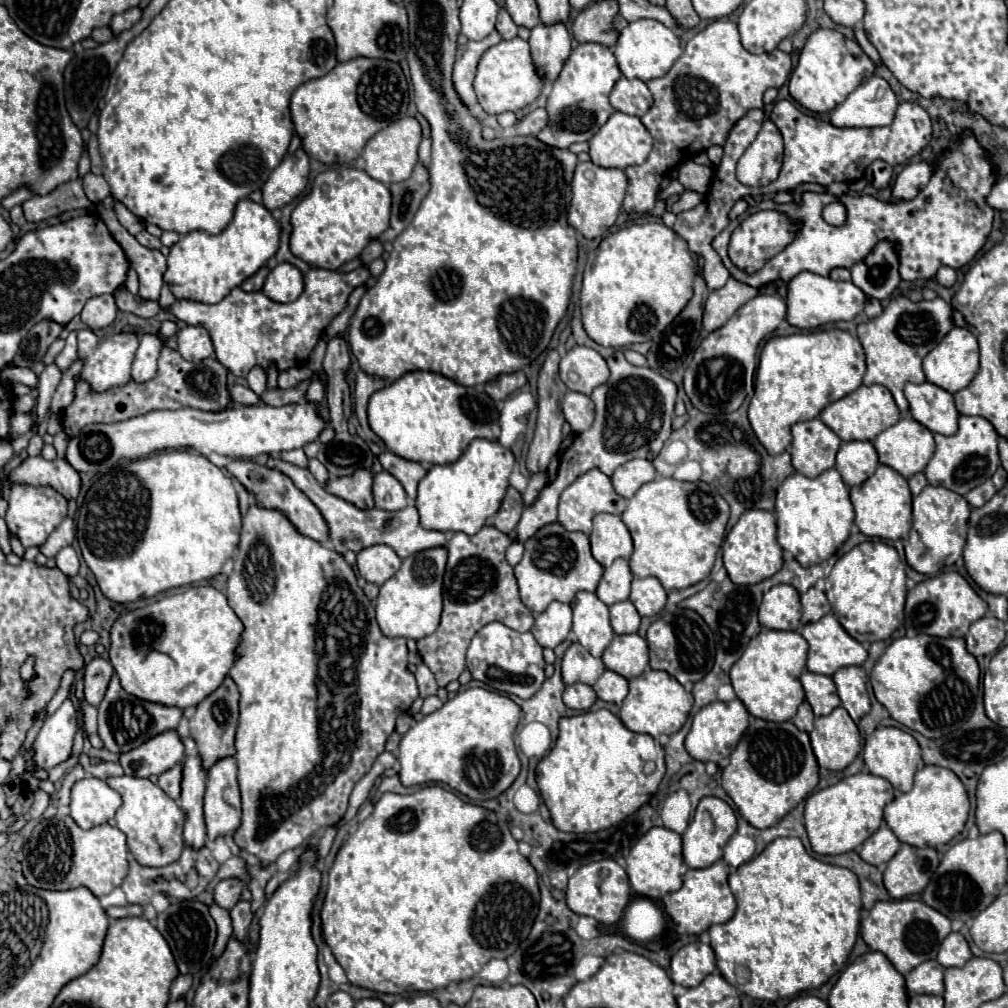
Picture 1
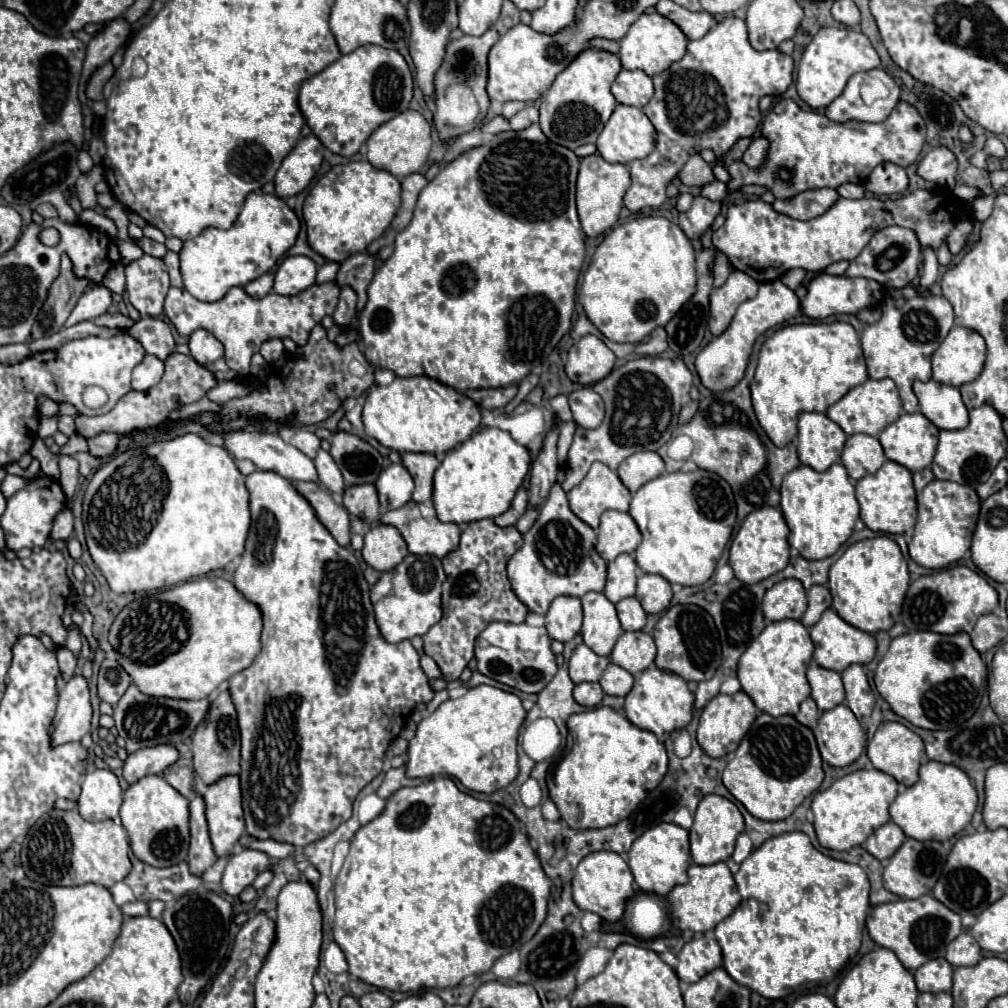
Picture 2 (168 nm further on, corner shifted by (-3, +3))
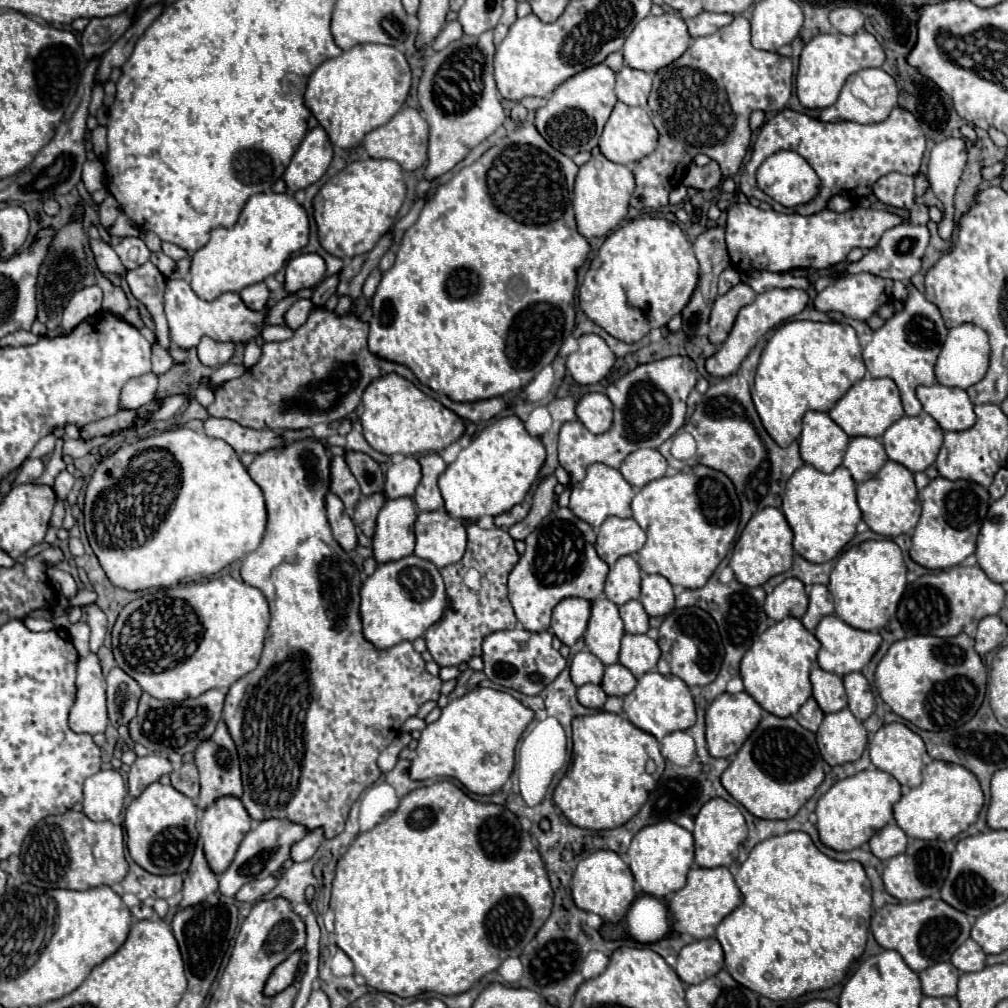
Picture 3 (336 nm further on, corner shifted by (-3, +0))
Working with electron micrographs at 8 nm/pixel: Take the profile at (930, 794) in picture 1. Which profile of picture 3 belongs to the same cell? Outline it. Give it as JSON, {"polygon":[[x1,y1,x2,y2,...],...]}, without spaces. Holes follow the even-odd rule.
{"polygon":[[931,761,923,769,923,783,909,793,905,793,895,805,893,815,895,823,915,839,939,839,949,841,959,833,967,831,969,825,977,821,977,815,983,807,983,793,977,777,963,769,961,765,951,765,945,761]]}

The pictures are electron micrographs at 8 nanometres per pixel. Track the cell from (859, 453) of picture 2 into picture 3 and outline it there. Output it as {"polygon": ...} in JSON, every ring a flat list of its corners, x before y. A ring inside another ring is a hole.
{"polygon":[[853,437,843,457,843,465,855,481,871,479,887,461,887,453,875,437]]}

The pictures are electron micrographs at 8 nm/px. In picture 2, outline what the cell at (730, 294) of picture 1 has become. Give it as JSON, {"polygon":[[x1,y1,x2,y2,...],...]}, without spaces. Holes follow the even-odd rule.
{"polygon":[[733,270,727,282,721,288,715,288,711,292,711,316,709,316,709,330,713,336,723,334,723,330,729,326,737,306,749,298,755,298,757,294,757,282,739,272]]}

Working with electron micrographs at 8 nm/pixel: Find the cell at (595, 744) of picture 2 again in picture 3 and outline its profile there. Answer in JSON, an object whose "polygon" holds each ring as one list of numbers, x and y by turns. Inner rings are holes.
{"polygon":[[597,711,593,715,575,717,573,723,573,763,567,773,569,781,559,781,553,793,555,805,563,811,569,823,583,829,615,829,627,823,647,801,649,789,653,789,665,769,665,759,660,752,660,744,649,733,631,725,631,721,621,719,615,713]]}

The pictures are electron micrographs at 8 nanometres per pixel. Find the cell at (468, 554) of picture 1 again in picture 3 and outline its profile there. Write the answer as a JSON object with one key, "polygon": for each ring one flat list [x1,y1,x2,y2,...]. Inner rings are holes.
{"polygon":[[475,523,467,527,467,551,461,561,447,565,441,569,449,607,439,623,431,625,425,633,427,649,433,655,433,661,439,667,459,667,467,663,471,657,481,655,481,641,489,633,513,629,517,625,517,617,507,599,507,575,515,567,519,553,515,549,513,537,503,529,481,529],[469,569,477,569,481,573,481,589,473,591,463,583,463,577]]}

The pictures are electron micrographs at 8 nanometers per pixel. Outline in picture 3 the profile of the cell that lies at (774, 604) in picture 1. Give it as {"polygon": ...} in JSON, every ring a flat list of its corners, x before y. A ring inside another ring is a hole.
{"polygon":[[791,577,791,579,785,579,781,585,777,585,773,593,767,595,765,613,773,621,781,621,783,617,801,619,803,613,807,611,807,603,809,599,807,599,803,583]]}

